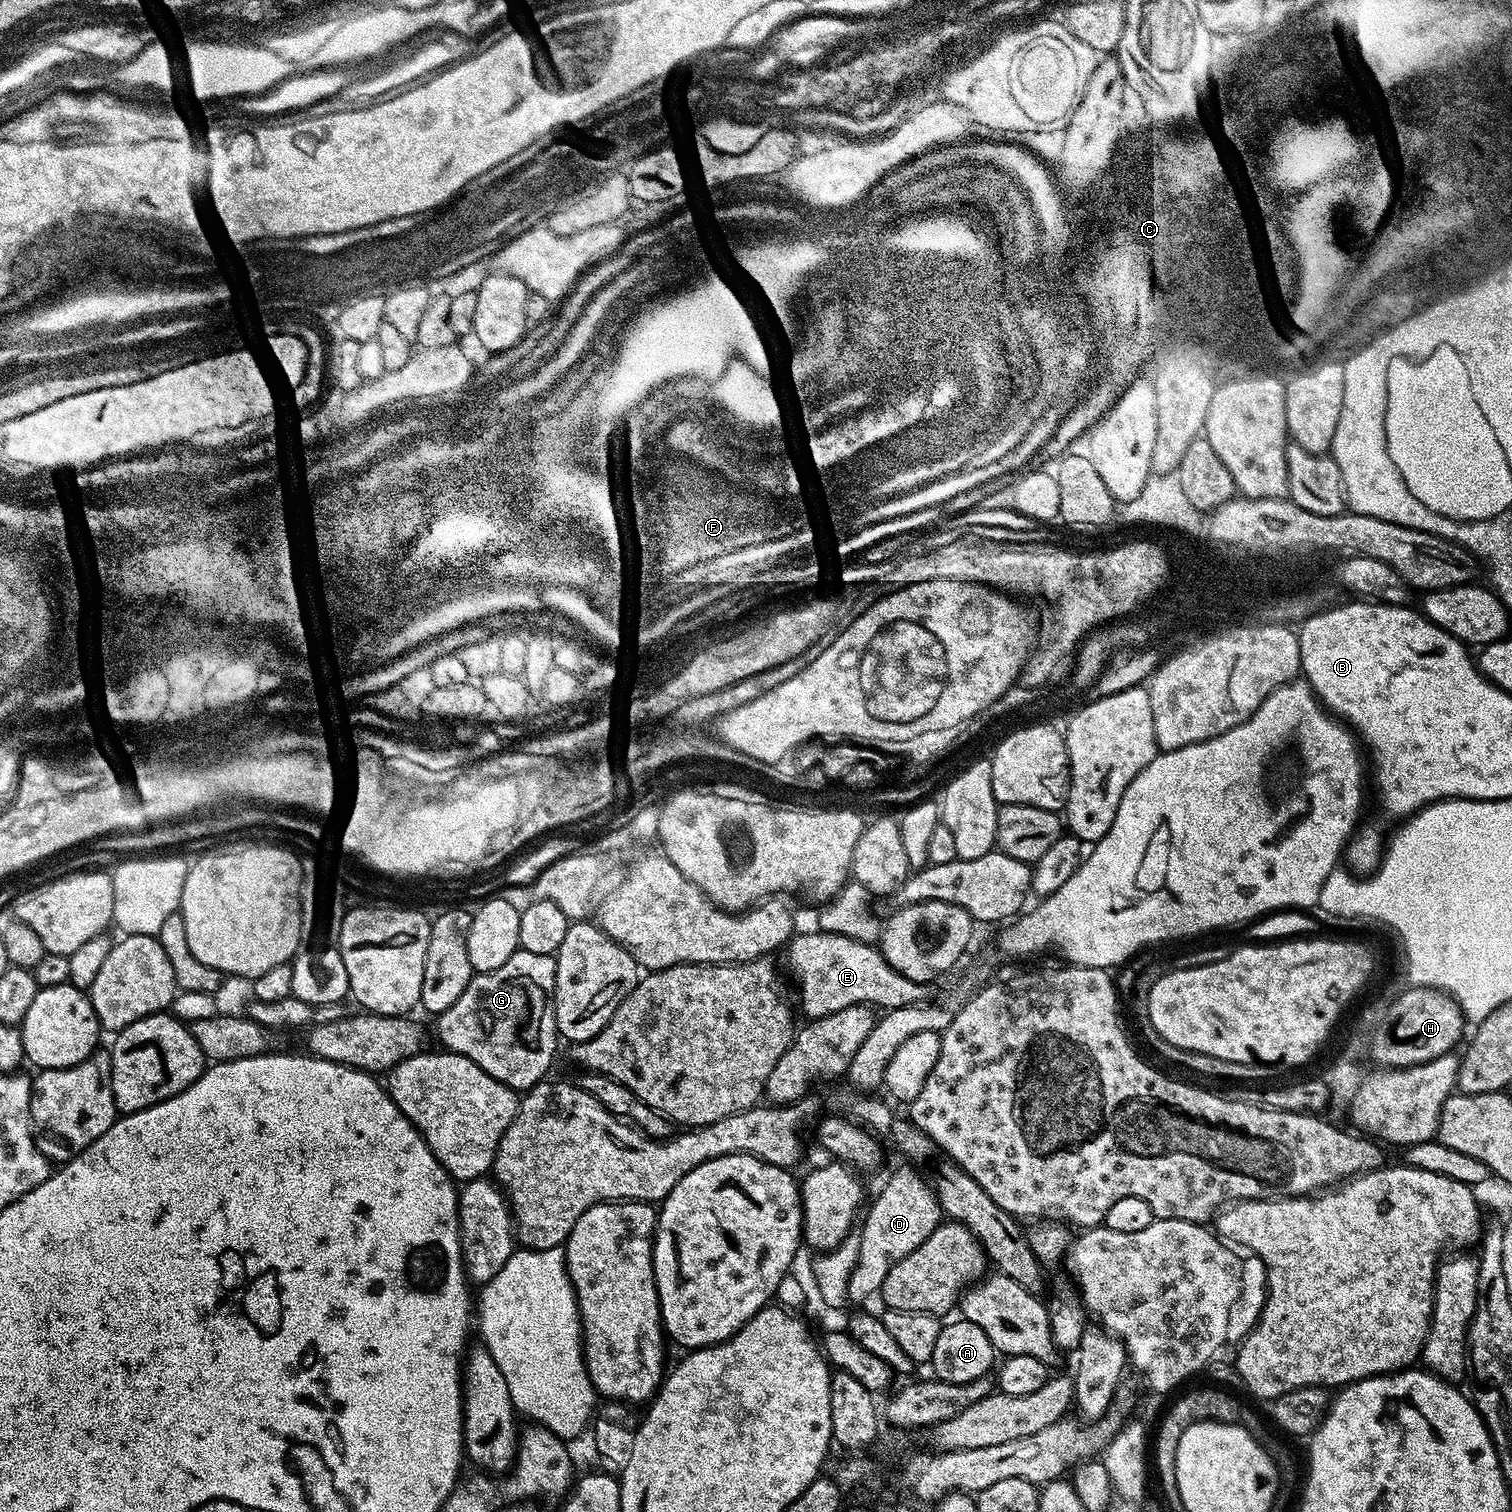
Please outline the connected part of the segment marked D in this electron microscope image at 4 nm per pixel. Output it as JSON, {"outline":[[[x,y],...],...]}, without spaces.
{"outline":[[[904,1166],[888,1180],[888,1185],[876,1196],[872,1209],[864,1216],[864,1225],[858,1228],[860,1249],[857,1262],[849,1276],[847,1299],[868,1300],[879,1293],[882,1282],[890,1270],[906,1254],[918,1250],[942,1222],[940,1199],[935,1191],[915,1172],[915,1167]]]}

